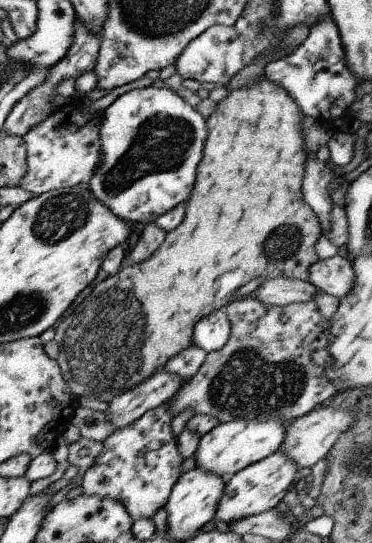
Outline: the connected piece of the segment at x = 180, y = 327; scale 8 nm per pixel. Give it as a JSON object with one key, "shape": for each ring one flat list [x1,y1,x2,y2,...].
{"shape":[[265,76,256,78,250,86,246,88,238,88,238,90,229,91,228,96,217,103,216,110,205,119,207,126,207,139,204,145,202,160,198,164,198,174,196,174,196,184,192,190,192,196,186,204,186,216,182,220,182,224,166,234,166,240,162,242,162,246,154,252,154,256,150,256,146,262,142,264,127,264,118,270,117,274,108,275,102,282,92,282,92,286,88,286,88,290,84,290,84,294,80,294,80,302,75,300,68,310,62,315,62,322,58,324,56,336,54,340,59,344,60,352,58,354,57,363,60,372,64,377,65,383,68,384,71,393,77,397,94,398,108,403,114,396,120,396,123,392,132,390,134,386,138,386,140,382,144,382,146,378,150,378,158,370,162,370,166,366,166,362,170,358,174,358,180,354,182,350,186,350,193,345,194,326,205,316,224,309,233,297,236,297,236,290,244,286,254,278,275,279,278,277,288,277,293,279,309,280,316,288,321,291,316,294,316,304,322,318,330,322,330,318,334,316,336,309,340,304,340,298,344,298,352,286,354,286,352,260,341,252,328,259,319,259,316,255,314,245,321,236,320,219,318,215,304,202,302,196,302,180,304,180,304,166,306,166,306,156,308,151,305,148,304,134,302,133,302,114,298,108,298,104,290,98,287,90,282,86,276,86,274,82,270,82]]}

